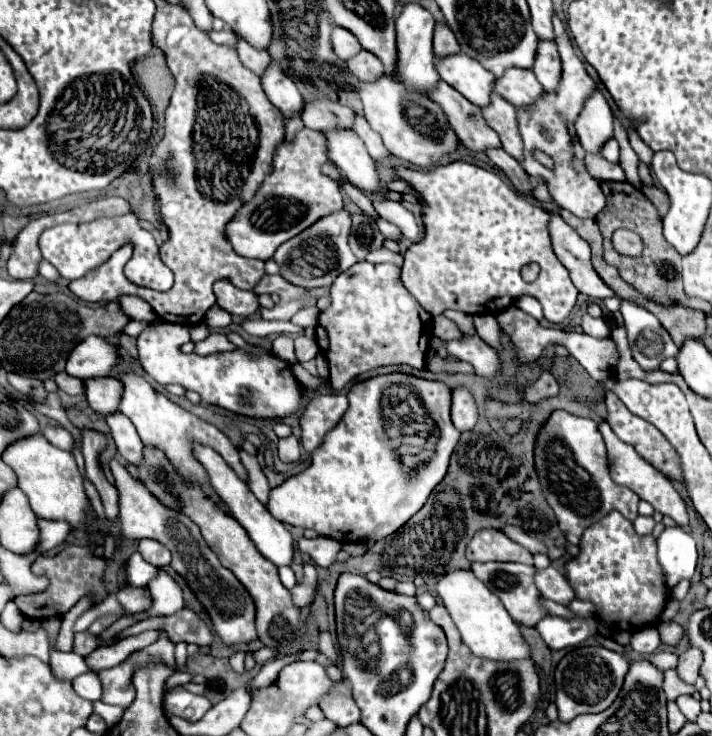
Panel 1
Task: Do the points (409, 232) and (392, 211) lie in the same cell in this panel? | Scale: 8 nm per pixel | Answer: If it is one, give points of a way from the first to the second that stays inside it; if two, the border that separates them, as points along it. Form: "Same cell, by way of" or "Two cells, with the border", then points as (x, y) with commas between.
Same cell, by way of (404, 221)

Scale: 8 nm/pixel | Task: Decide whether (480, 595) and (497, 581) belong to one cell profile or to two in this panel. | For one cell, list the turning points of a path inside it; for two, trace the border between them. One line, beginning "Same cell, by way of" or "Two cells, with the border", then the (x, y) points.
Two cells, with the border (471, 569), (478, 580), (481, 580), (494, 594), (497, 594), (504, 608), (506, 608), (508, 614), (513, 619)

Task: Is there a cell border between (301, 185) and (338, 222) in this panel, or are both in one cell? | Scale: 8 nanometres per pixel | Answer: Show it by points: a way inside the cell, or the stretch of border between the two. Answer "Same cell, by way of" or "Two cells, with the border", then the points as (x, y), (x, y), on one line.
Two cells, with the border (283, 244), (304, 232), (310, 226), (313, 226), (313, 223), (318, 222), (325, 215), (334, 214), (334, 212), (343, 209)

